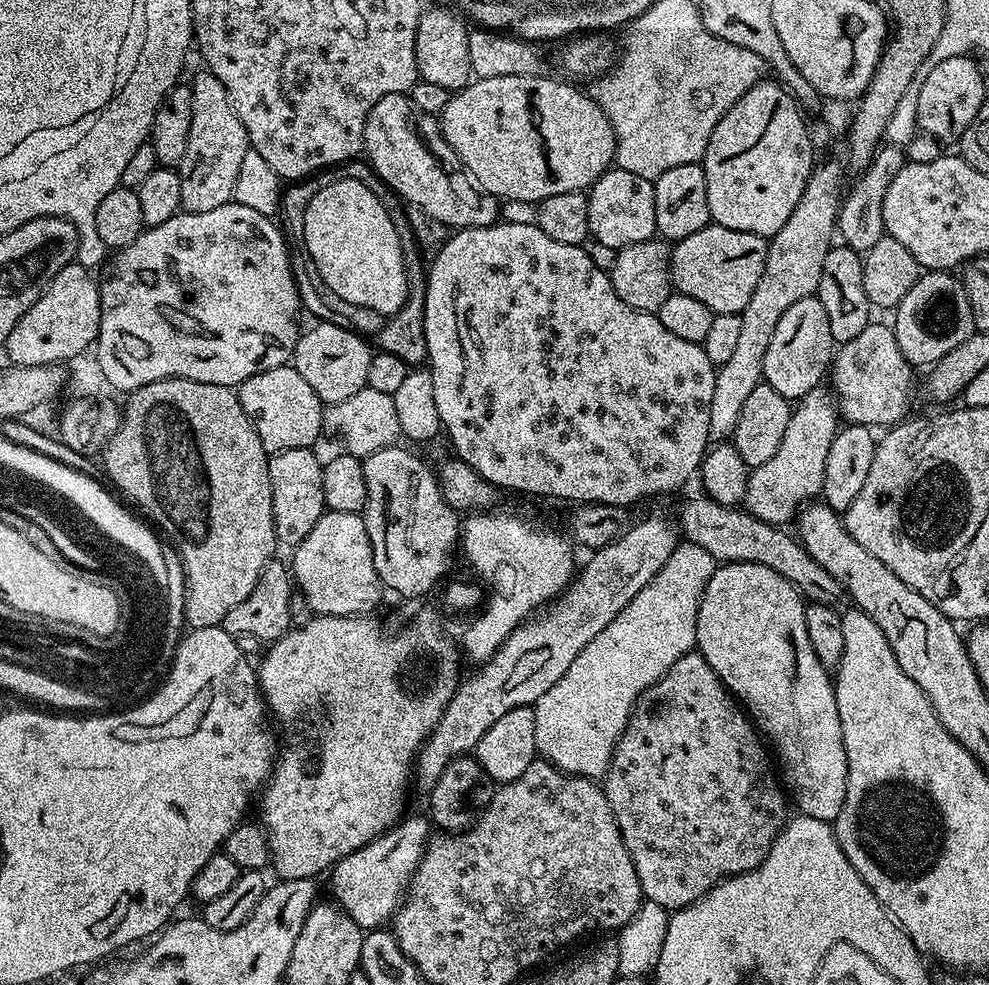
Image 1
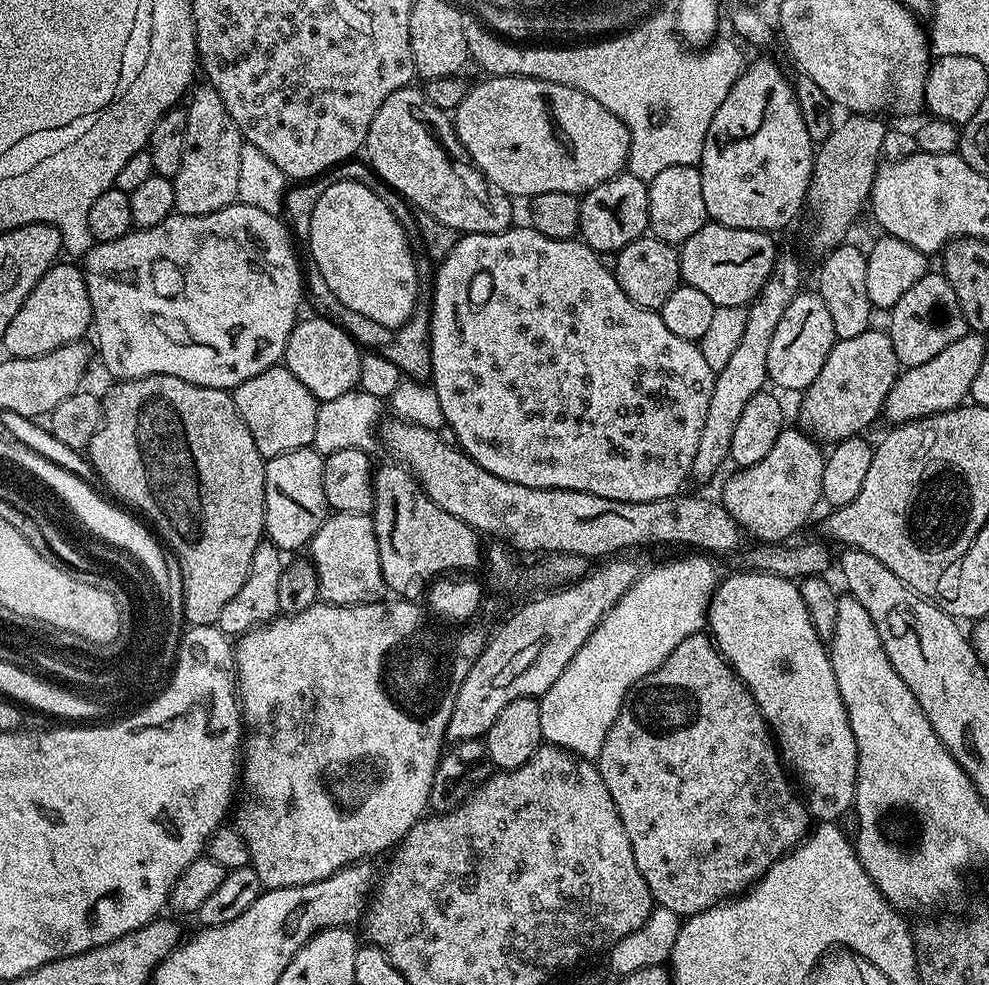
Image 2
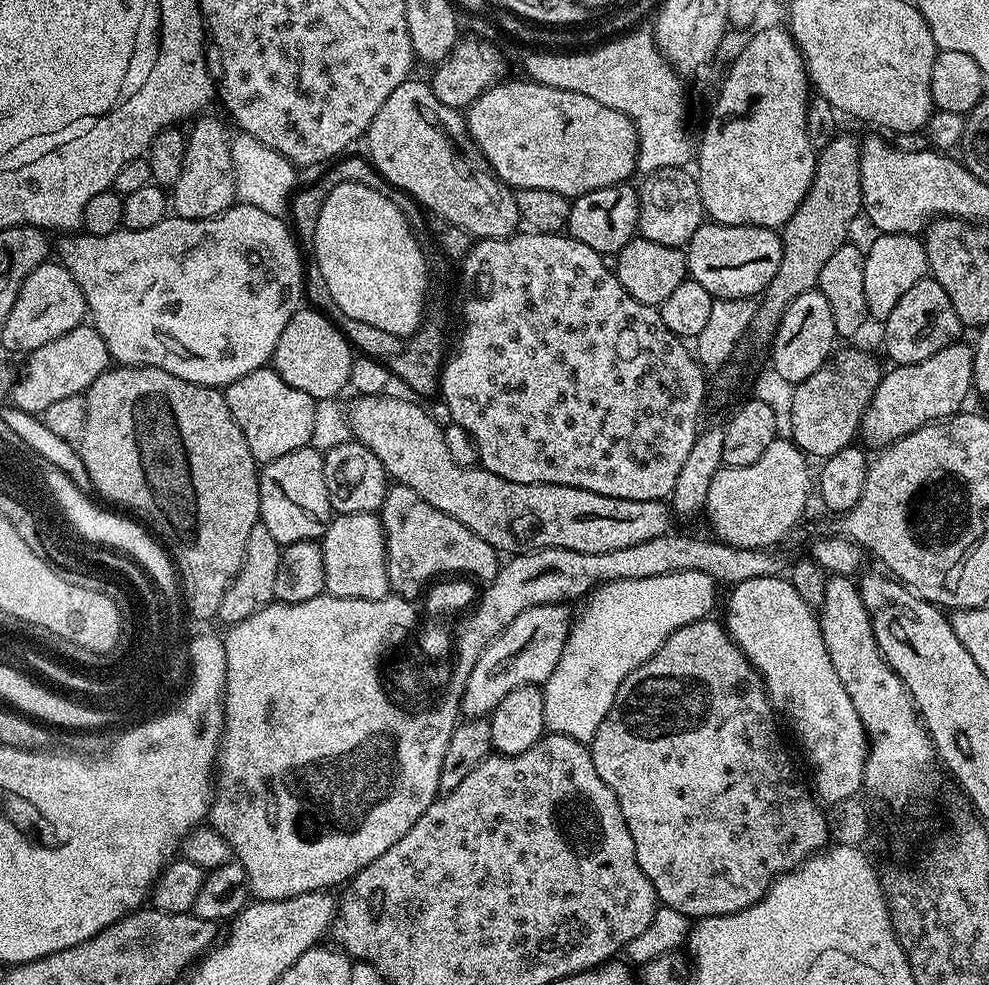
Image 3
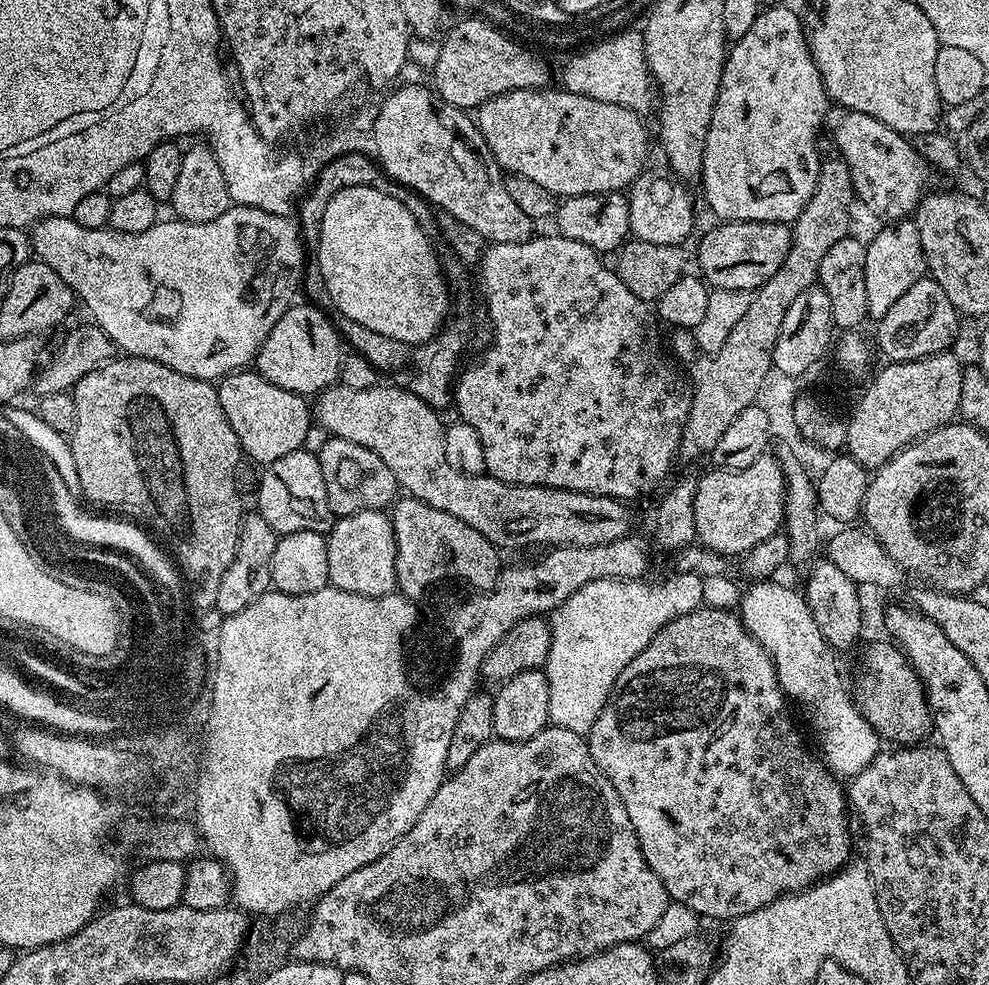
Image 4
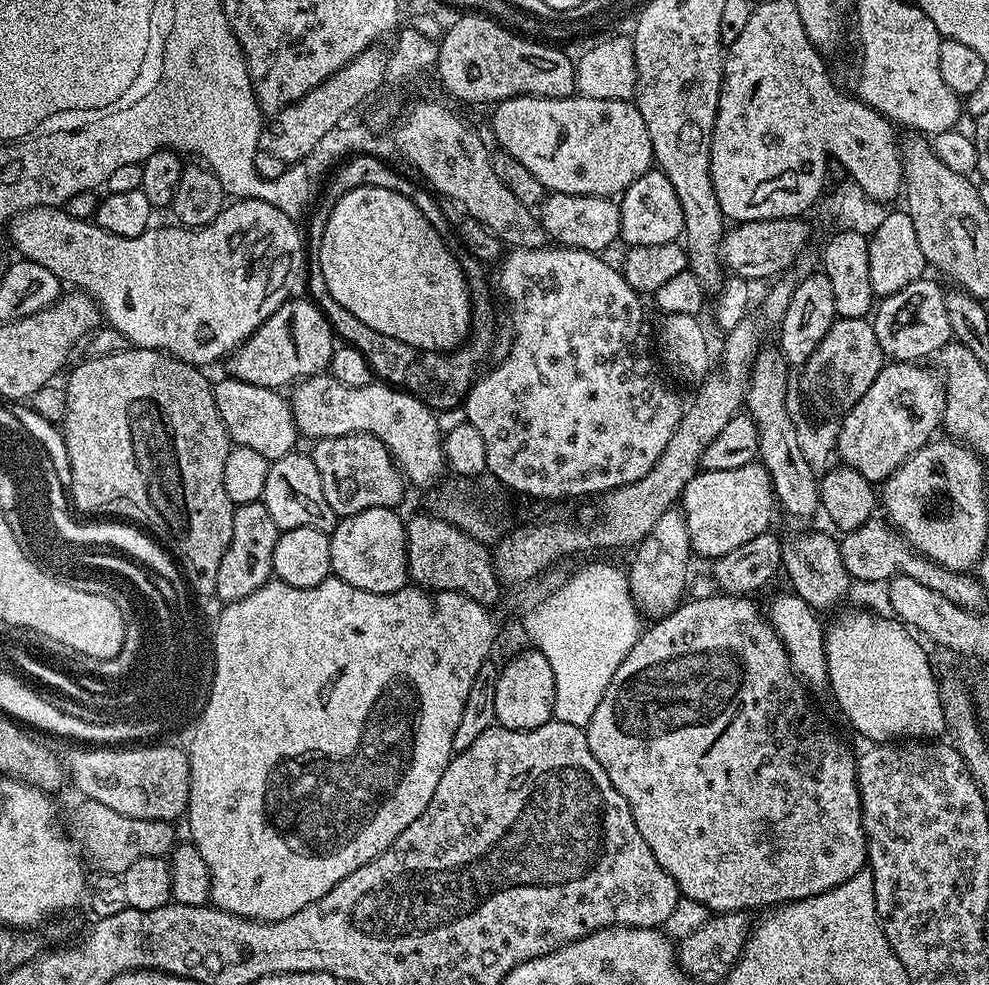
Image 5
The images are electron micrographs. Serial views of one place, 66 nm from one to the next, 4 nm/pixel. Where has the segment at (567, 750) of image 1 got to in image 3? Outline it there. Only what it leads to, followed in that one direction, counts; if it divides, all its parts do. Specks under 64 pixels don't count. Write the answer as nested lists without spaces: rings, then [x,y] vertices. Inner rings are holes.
[[[682,570],[674,574],[662,574],[654,578],[630,578],[629,580],[615,580],[609,584],[602,584],[595,589],[587,597],[584,609],[572,621],[572,629],[568,631],[568,641],[562,650],[562,658],[558,658],[558,666],[554,666],[554,674],[550,674],[550,678],[542,685],[544,690],[544,709],[546,710],[545,729],[549,733],[557,732],[566,738],[574,738],[580,744],[591,745],[594,734],[598,730],[598,726],[602,726],[602,718],[606,718],[606,714],[610,714],[610,706],[614,706],[614,698],[618,694],[618,686],[626,678],[626,674],[630,674],[638,666],[642,666],[645,658],[652,655],[653,651],[659,648],[660,643],[666,642],[666,638],[670,638],[670,634],[674,634],[674,630],[678,630],[682,626],[686,626],[695,620],[703,620],[709,615],[708,612],[716,604],[716,591],[718,585],[710,574],[702,574],[698,570]]]

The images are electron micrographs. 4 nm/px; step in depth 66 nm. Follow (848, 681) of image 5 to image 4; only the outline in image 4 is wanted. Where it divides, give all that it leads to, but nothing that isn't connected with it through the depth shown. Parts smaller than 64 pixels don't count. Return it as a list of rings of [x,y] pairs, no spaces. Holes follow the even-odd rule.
[[[885,641],[866,646],[864,664],[866,674],[856,691],[856,703],[860,713],[883,739],[896,738],[908,744],[918,744],[933,731],[932,714],[928,709],[924,684],[912,668],[903,652]]]

